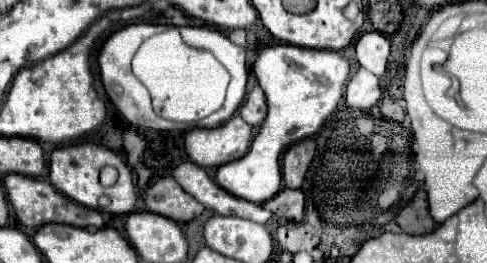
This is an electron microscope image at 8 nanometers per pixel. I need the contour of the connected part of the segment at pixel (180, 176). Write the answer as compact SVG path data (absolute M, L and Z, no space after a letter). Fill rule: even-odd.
M185 161L173 169L173 177L177 183L193 195L197 201L201 201L207 209L215 211L217 215L235 215L241 219L249 219L255 223L267 223L271 213L257 203L233 197L229 191L221 189L203 167Z

